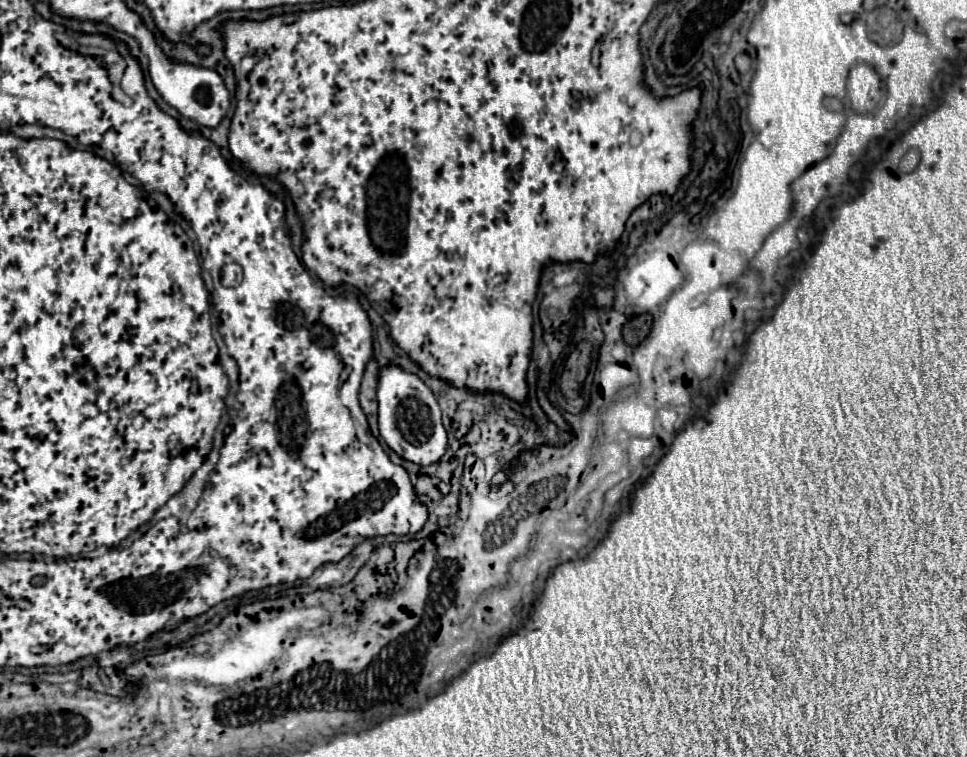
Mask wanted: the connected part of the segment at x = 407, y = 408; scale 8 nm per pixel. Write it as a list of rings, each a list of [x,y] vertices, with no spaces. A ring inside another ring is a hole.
[[[393,363],[381,367],[377,377],[377,401],[379,433],[399,457],[423,467],[441,459],[447,449],[447,431],[441,423],[441,409],[433,391],[417,375],[407,373]]]

